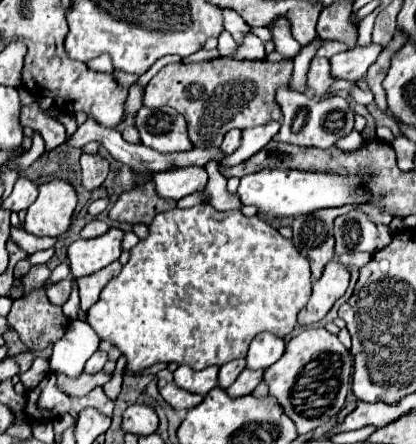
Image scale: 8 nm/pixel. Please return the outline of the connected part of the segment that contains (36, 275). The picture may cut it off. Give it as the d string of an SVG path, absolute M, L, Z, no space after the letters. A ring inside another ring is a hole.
M34 265L34 267L28 271L28 275L22 279L22 283L24 283L24 293L30 293L32 289L40 289L40 287L46 283L48 277L50 277L50 269L48 269L46 265Z

